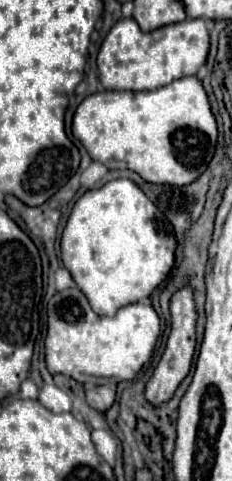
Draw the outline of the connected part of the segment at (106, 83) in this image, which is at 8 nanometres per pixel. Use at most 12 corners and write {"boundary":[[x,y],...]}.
{"boundary":[[121,19],[97,55],[109,91],[153,91],[195,75],[203,19],[143,33]]}

